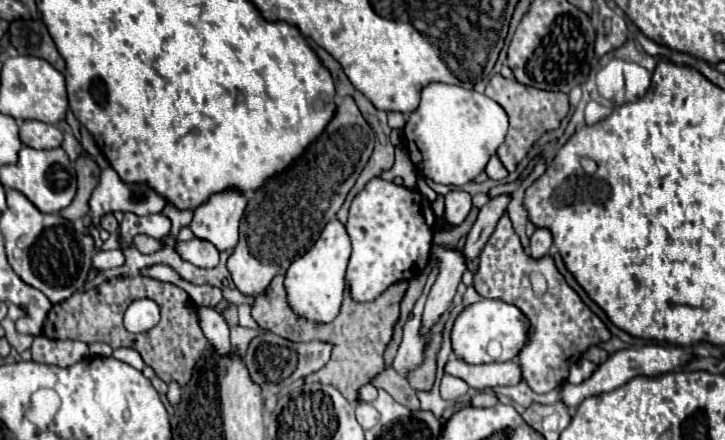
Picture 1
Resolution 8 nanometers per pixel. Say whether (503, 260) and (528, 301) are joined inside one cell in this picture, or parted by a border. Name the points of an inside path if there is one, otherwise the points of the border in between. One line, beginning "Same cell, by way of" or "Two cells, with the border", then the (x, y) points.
Same cell, by way of (507, 281), (511, 291)

